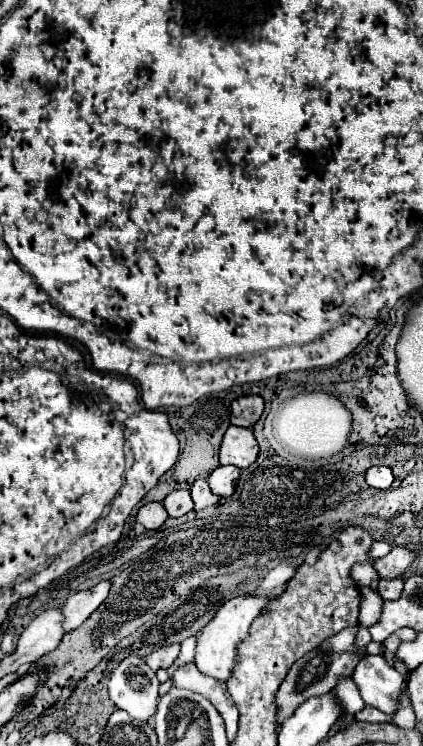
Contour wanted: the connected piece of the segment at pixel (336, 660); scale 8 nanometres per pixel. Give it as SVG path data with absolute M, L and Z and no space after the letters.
M358 626L344 628L334 638L330 636L330 640L324 640L318 648L308 652L304 658L300 658L290 668L290 672L288 672L286 680L282 682L282 686L278 690L278 696L276 696L278 724L282 724L290 714L294 714L298 704L308 700L310 696L318 696L318 694L330 692L334 688L334 684L338 684L338 680L342 680L342 678L346 678L346 676L350 676L354 672L354 668L362 660L362 656L368 656L366 650L358 652L358 648L354 648L354 632L358 632Z

